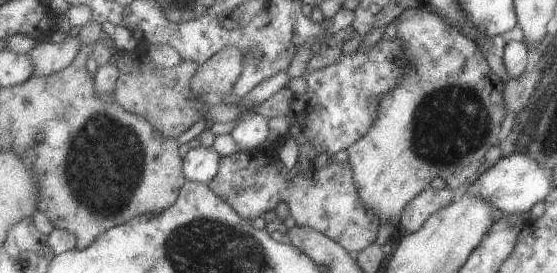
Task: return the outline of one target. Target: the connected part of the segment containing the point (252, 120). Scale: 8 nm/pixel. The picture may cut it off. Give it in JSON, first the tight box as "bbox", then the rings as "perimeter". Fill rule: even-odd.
{"bbox":[231,108,268,152],"perimeter":[[[249,108],[232,129],[231,133],[235,141],[241,145],[243,152],[245,149],[250,152],[267,140],[268,120],[263,115],[259,115],[257,109]]]}

